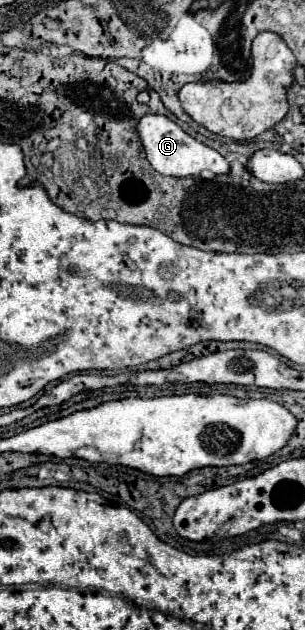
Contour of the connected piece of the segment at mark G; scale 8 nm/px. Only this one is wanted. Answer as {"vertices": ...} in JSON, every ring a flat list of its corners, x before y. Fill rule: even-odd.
{"vertices":[[143,115,137,131,139,131,141,143,147,151,147,159,151,163,151,167,161,175,189,177,189,175,199,175,201,171,211,171,213,175,229,173,229,161,221,153,199,143,197,139,187,135,177,123,173,123,171,119,163,117,163,115]]}

